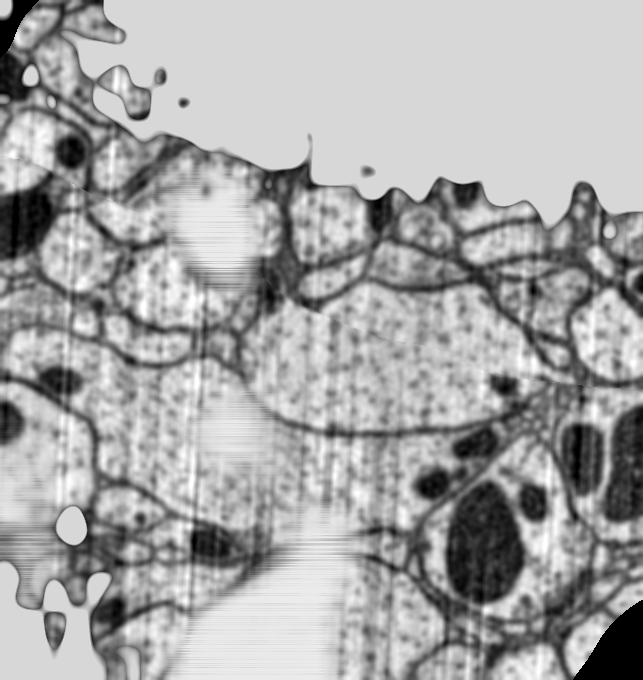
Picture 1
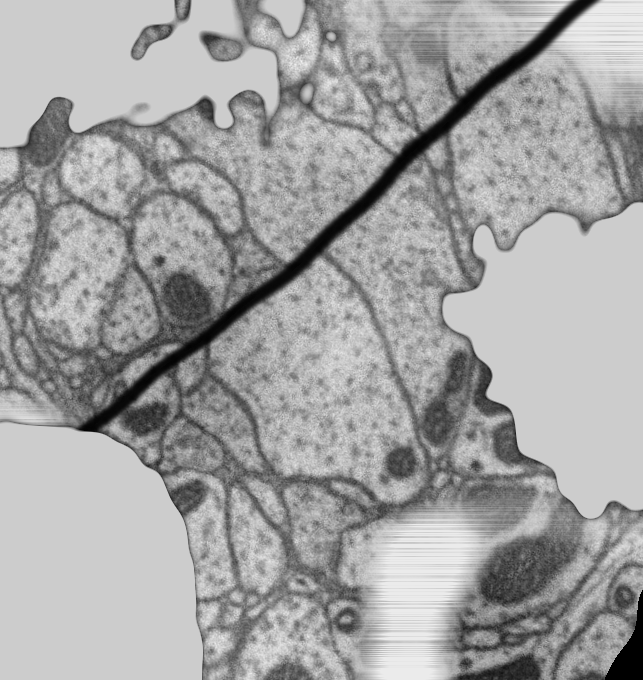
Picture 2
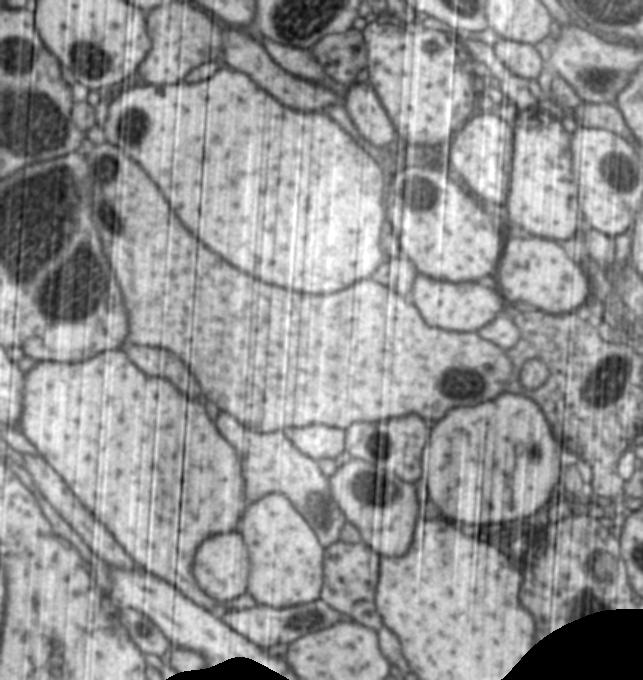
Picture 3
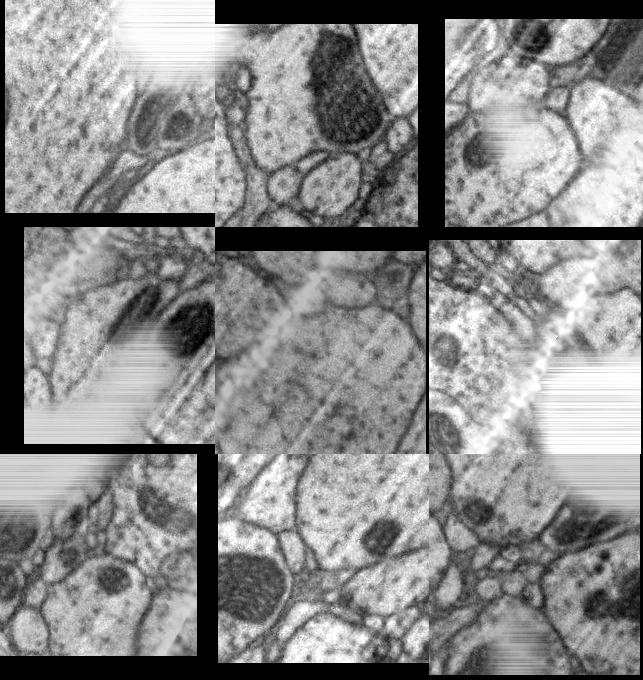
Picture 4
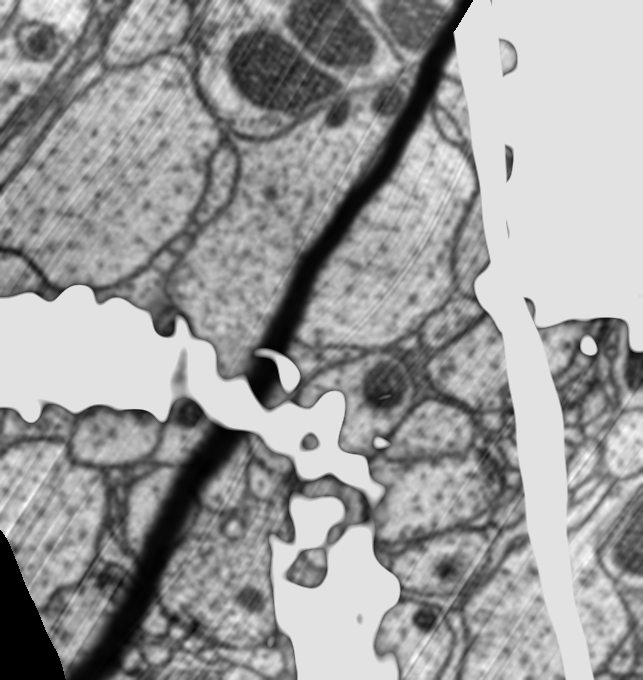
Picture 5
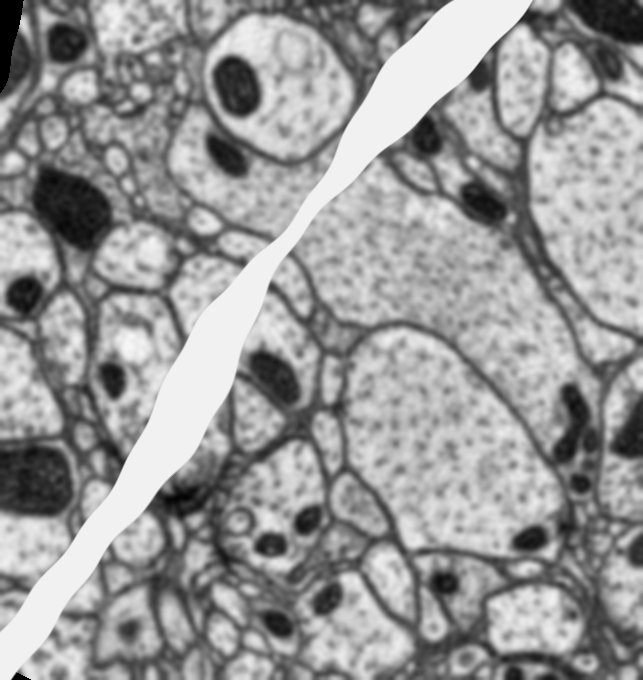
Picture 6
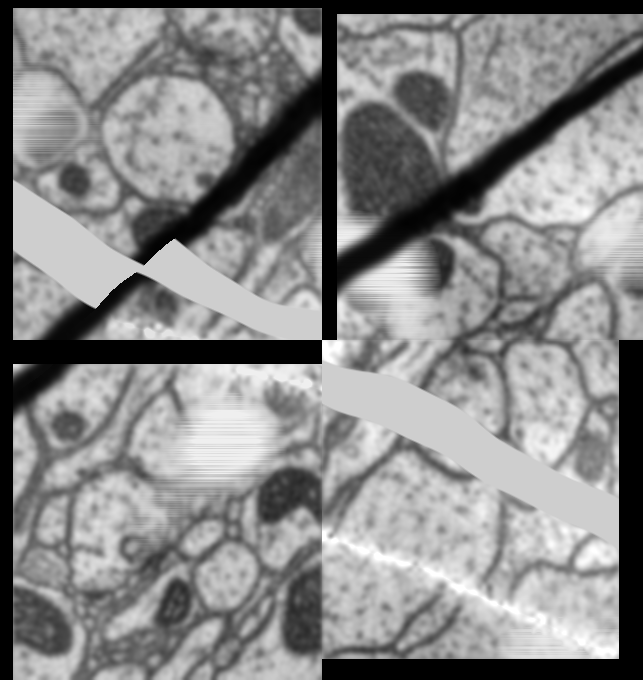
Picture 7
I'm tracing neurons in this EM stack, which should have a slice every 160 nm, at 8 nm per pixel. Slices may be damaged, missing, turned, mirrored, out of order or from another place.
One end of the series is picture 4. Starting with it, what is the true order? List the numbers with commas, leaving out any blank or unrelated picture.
4, 6, 1, 2, 5, 3, 7

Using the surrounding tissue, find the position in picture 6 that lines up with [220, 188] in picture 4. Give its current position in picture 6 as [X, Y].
[92, 638]

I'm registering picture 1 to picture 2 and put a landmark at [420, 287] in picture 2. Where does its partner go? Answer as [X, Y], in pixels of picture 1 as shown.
[361, 489]

